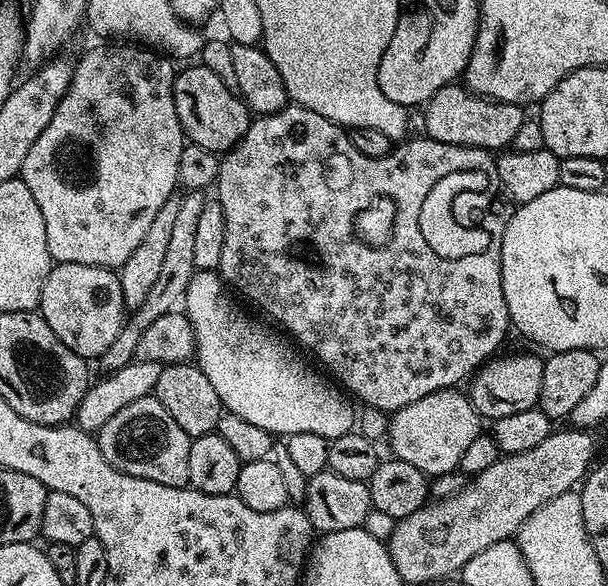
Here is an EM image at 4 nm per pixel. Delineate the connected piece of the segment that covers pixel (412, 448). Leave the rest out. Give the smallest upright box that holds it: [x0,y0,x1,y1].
[387,388,483,479]

